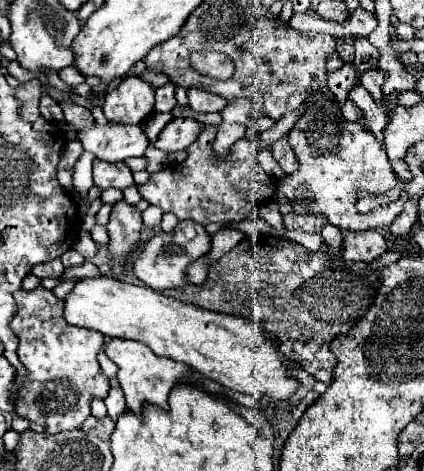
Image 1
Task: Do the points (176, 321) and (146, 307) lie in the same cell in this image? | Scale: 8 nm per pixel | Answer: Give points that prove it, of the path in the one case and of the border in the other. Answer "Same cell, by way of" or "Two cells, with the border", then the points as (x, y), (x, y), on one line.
Same cell, by way of (162, 308)

